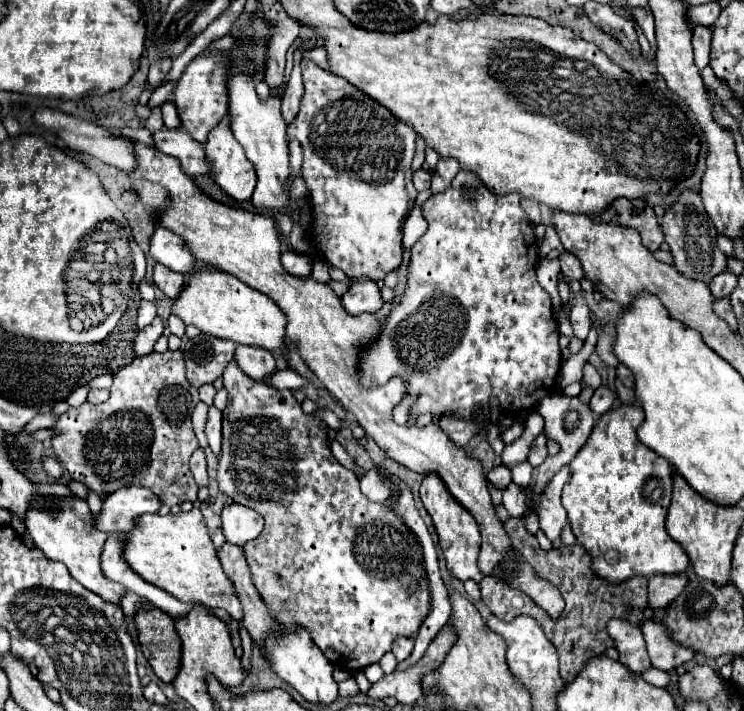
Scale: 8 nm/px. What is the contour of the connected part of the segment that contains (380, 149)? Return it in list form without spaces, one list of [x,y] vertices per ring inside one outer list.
[[[301,59],[301,71],[305,95],[301,99],[299,115],[287,127],[287,135],[297,137],[305,153],[303,177],[309,189],[315,221],[315,227],[309,228],[310,241],[349,279],[367,277],[371,281],[383,281],[385,275],[399,269],[403,261],[403,223],[417,197],[417,191],[411,185],[411,161],[415,155],[417,133],[407,127],[407,123],[395,119],[387,107],[375,103],[375,99],[343,77],[323,71],[311,59]]]

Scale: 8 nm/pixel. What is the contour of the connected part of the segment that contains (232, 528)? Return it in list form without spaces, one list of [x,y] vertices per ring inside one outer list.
[[[229,503],[225,505],[221,517],[225,539],[233,545],[245,545],[263,531],[263,517],[249,507]]]

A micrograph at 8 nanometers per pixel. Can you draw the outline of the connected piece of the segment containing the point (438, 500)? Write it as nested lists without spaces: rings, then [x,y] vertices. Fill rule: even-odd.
[[[429,473],[423,477],[421,483],[421,501],[427,509],[427,513],[433,519],[437,537],[439,537],[439,547],[443,549],[443,557],[447,563],[447,569],[451,573],[451,577],[459,579],[459,581],[467,581],[473,579],[475,583],[481,583],[481,579],[485,577],[479,567],[477,567],[477,555],[479,555],[479,543],[481,543],[481,535],[479,535],[479,527],[473,519],[473,515],[463,509],[447,491],[447,487],[443,485],[443,481],[435,475]]]

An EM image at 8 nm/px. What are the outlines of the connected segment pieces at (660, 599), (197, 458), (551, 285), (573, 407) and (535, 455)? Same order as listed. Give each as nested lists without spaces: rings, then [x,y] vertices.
[[[687,573],[649,577],[649,605],[655,611],[665,609],[673,599],[679,597],[685,585],[687,585]]]
[[[197,449],[193,455],[191,455],[191,473],[195,475],[195,481],[199,487],[205,487],[209,483],[209,477],[207,477],[207,463],[205,463],[205,453],[203,449]]]
[[[541,263],[539,267],[537,267],[537,281],[539,281],[539,285],[551,295],[551,299],[553,299],[553,309],[555,309],[555,313],[559,311],[559,307],[561,307],[561,301],[559,301],[559,293],[557,293],[557,281],[559,281],[559,273],[561,273],[561,269],[559,269],[559,263]]]
[[[547,395],[547,399],[539,403],[537,413],[545,419],[545,435],[557,441],[563,449],[569,449],[569,461],[575,457],[579,447],[585,445],[595,425],[591,407],[579,397]]]
[[[543,431],[535,437],[535,441],[531,443],[531,451],[529,451],[529,463],[531,465],[541,465],[547,459],[547,437],[543,435]]]

